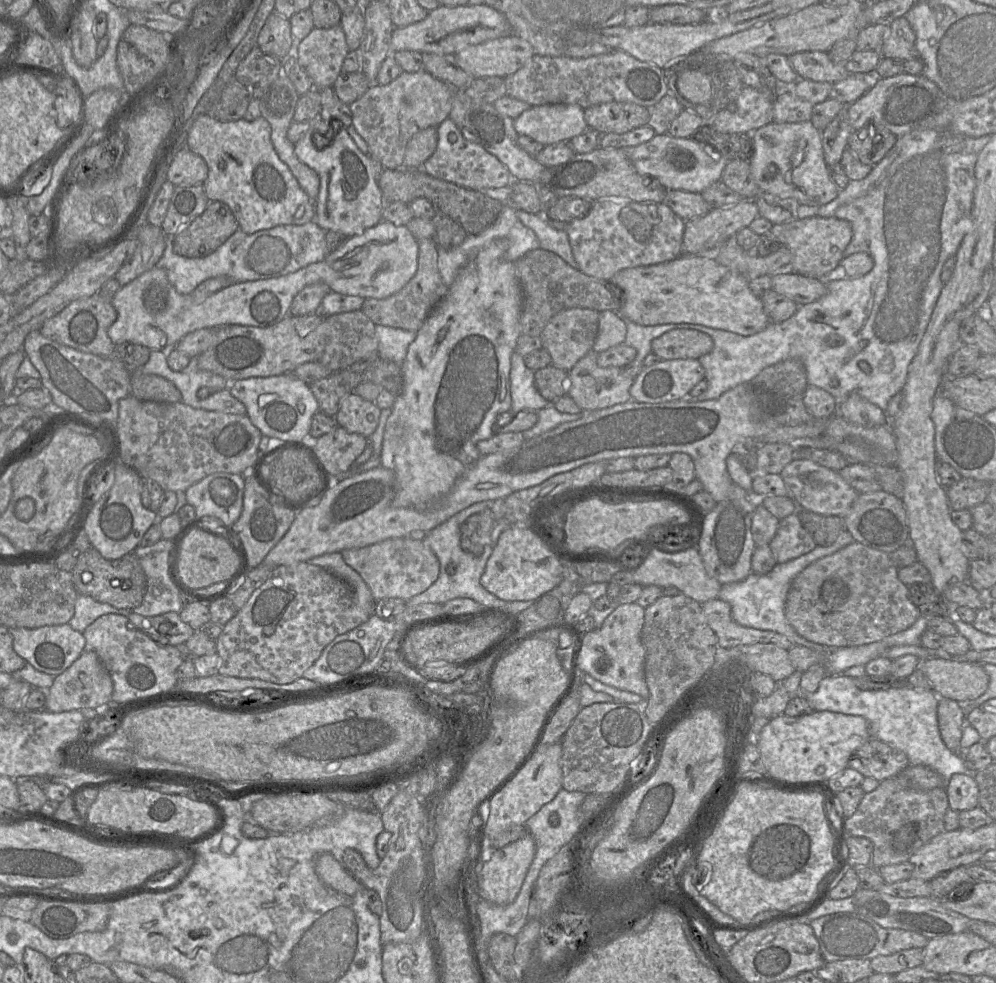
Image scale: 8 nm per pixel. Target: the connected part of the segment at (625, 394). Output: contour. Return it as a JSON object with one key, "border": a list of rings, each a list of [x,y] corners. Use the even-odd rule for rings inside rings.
{"border":[[[590,351],[568,373],[566,395],[570,396],[582,411],[592,412],[631,401],[630,388],[635,378],[624,375],[619,367],[601,368],[597,365],[598,353]]]}

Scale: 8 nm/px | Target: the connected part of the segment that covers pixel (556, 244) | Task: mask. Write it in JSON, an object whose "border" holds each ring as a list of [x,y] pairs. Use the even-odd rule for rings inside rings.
{"border":[[[517,210],[517,216],[525,226],[534,231],[539,240],[540,248],[557,254],[570,266],[578,269],[567,232],[553,228],[542,214]]]}

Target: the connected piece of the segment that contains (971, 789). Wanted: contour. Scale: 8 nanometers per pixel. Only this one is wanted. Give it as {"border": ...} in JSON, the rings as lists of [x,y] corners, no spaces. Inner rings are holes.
{"border":[[[974,773],[954,774],[946,786],[949,807],[961,812],[979,806],[979,789]]]}

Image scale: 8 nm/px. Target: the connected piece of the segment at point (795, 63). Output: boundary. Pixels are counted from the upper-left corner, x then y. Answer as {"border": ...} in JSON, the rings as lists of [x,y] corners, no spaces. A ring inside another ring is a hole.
{"border":[[[824,51],[798,52],[787,57],[799,78],[835,84],[850,75],[845,64],[834,63]]]}

